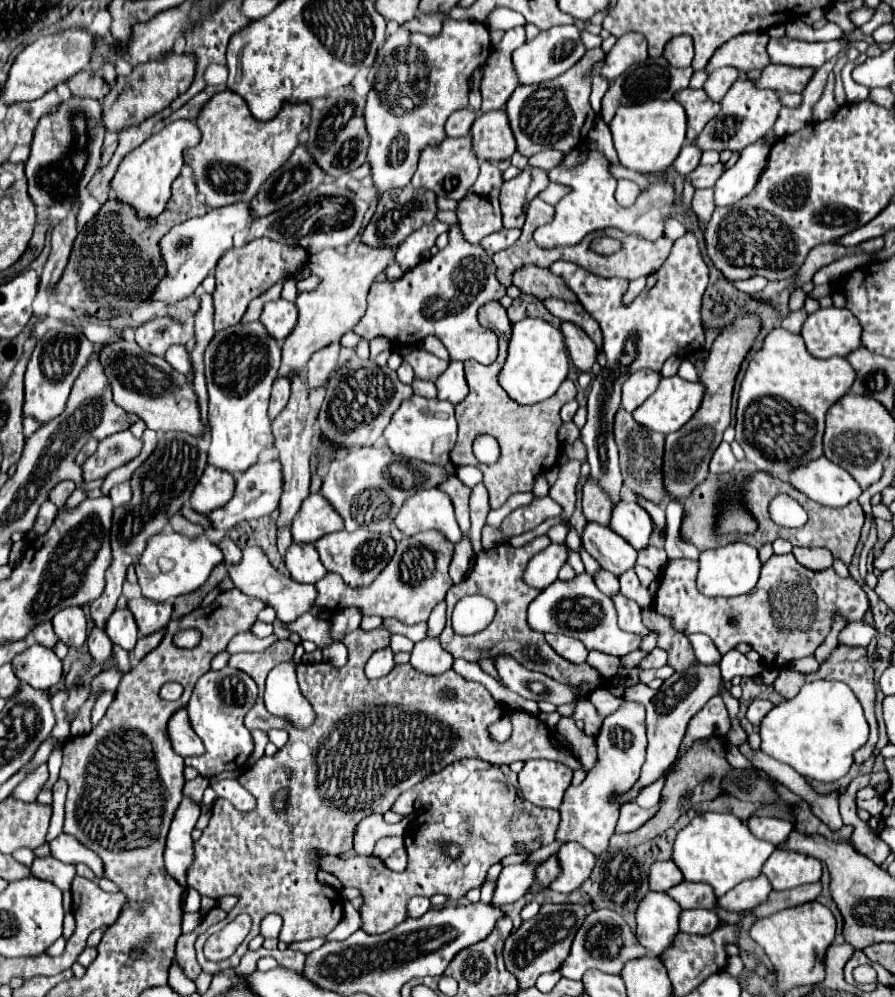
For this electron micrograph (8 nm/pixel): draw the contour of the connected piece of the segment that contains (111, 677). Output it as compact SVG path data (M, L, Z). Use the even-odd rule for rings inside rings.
M109 669L109 671L101 671L99 675L95 675L93 683L91 683L91 695L99 695L101 691L115 691L117 683L121 679L121 673L117 669Z

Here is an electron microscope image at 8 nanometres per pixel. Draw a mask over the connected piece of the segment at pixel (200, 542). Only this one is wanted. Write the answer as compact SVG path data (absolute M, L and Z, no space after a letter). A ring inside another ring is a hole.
M165 531L155 535L149 543L147 549L143 553L143 557L137 561L135 571L137 571L137 579L143 591L143 597L153 599L153 601L169 601L175 599L179 595L187 595L197 591L211 575L211 571L223 563L223 553L217 545L213 545L205 535L197 537L197 539L189 539L181 533L175 531ZM167 565L173 565L167 571Z

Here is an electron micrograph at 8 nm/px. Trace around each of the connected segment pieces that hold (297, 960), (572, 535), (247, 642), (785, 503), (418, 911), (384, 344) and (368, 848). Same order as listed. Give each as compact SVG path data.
M275 949L275 951L269 951L269 955L275 957L279 961L279 965L285 967L285 969L291 969L295 973L303 971L303 963L305 963L303 953L297 953L297 951L291 951L291 949Z
M565 521L563 525L567 527L567 539L565 539L565 545L571 547L571 549L575 549L575 551L579 551L579 547L581 547L581 537L579 537L579 533L571 527L569 521Z
M251 631L247 633L239 633L231 639L227 651L233 653L241 653L241 651L265 651L267 647L271 647L277 641L277 635L269 635L269 637L257 637Z
M777 495L769 505L769 515L781 527L801 527L807 521L805 509L789 495Z
M417 897L417 899L411 899L409 901L409 917L421 917L427 909L429 909L429 899L425 897Z
M376 337L371 341L371 343L369 342L369 348L370 358L373 360L379 353L385 350L390 350L391 342L385 337Z
M373 813L369 817L365 817L355 831L355 853L359 855L371 855L375 843L381 837L390 836L404 836L409 821L403 819L396 824L389 824L383 821L381 813Z

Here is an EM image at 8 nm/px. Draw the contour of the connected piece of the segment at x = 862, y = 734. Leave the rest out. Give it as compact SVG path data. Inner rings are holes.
M813 681L807 683L791 701L773 707L761 723L761 751L791 765L803 777L835 783L847 775L853 755L869 739L869 725L861 703L845 683Z

